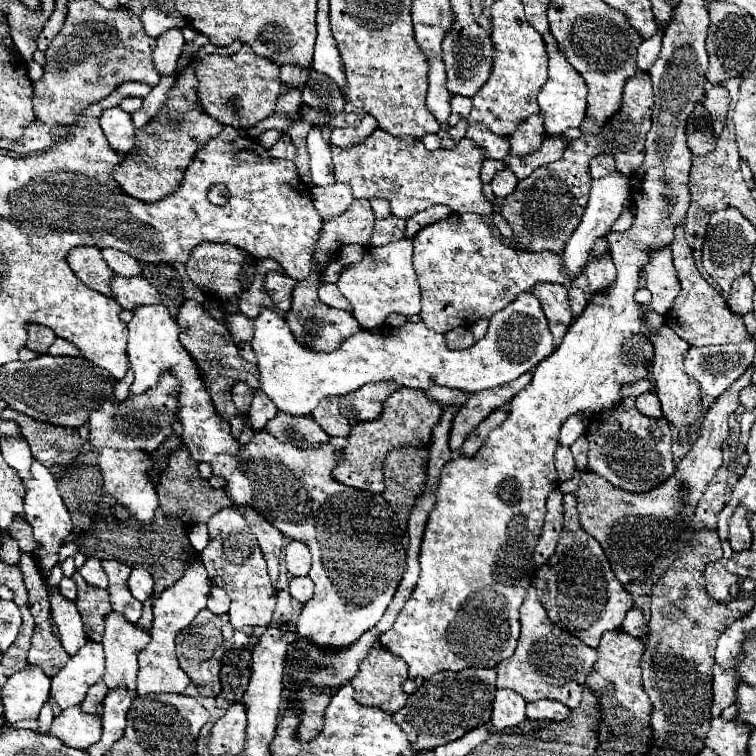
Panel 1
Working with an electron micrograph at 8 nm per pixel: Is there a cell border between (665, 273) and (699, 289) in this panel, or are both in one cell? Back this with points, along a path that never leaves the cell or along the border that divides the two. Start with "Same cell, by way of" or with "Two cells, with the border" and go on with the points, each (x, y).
Two cells, with the border (664, 316), (672, 308), (681, 289), (669, 247)

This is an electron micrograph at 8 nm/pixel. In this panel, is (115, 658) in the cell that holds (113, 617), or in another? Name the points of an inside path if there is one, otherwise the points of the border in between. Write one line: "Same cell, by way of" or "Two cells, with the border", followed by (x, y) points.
Same cell, by way of (113, 657)

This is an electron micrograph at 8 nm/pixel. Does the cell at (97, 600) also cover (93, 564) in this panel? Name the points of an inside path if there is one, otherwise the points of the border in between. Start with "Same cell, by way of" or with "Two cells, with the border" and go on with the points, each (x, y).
Two cells, with the border (79, 570), (80, 575), (86, 580), (86, 583), (89, 583), (90, 585), (99, 588), (107, 589)

